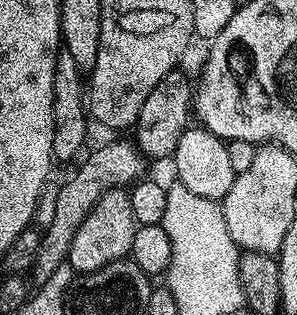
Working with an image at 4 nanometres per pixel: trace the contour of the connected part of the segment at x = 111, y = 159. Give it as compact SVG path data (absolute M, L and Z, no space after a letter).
M114 141L98 148L88 157L86 155L76 173L57 188L53 222L44 227L38 253L30 270L30 279L35 288L40 288L60 265L65 264L74 235L105 191L129 186L143 176L145 156L135 142L128 141Z

